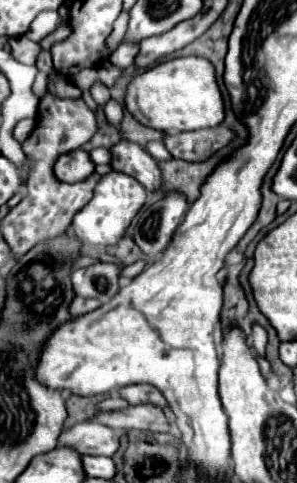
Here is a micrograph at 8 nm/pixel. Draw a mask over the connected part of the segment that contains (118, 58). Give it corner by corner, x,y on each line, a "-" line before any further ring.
122,39
120,45
116,47
116,51
112,53
110,61
112,61
114,65
122,67
122,69
128,69
128,67
134,63
136,55
138,55
138,45
136,45
136,43
130,43
130,41
126,41
126,39

